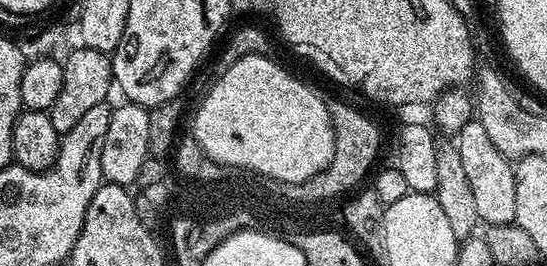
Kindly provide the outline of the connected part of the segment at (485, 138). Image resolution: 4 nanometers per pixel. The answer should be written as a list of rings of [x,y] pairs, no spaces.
[[[472,119],[461,127],[457,135],[457,144],[461,151],[461,163],[465,167],[465,175],[469,175],[469,184],[473,186],[473,196],[477,202],[477,215],[480,222],[487,225],[512,224],[517,215],[517,187],[512,162],[497,147],[493,147],[485,127],[477,119]]]

